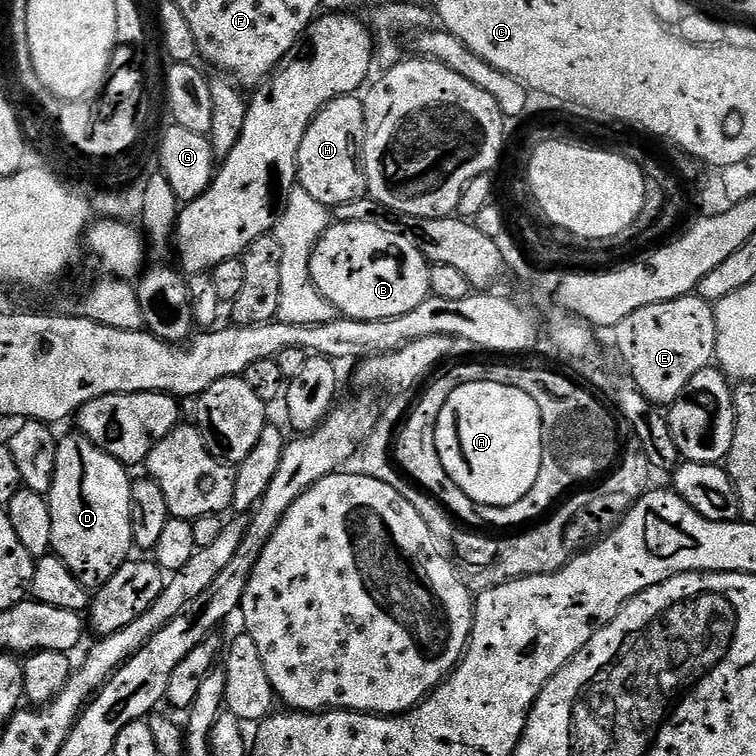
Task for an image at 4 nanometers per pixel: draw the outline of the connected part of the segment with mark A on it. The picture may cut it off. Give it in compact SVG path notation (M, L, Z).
M479 380L458 386L442 406L436 427L438 458L450 478L478 506L510 506L518 502L538 482L544 466L544 419L538 402L521 388Z

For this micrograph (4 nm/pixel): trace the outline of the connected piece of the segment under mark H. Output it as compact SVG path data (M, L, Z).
M353 94L331 100L312 120L311 126L309 126L302 138L302 146L298 150L298 162L296 163L299 187L304 188L306 194L318 198L318 202L322 202L329 210L335 210L338 205L346 202L365 199L368 196L368 179L364 173L364 165L362 163L363 138L363 99L359 95Z

